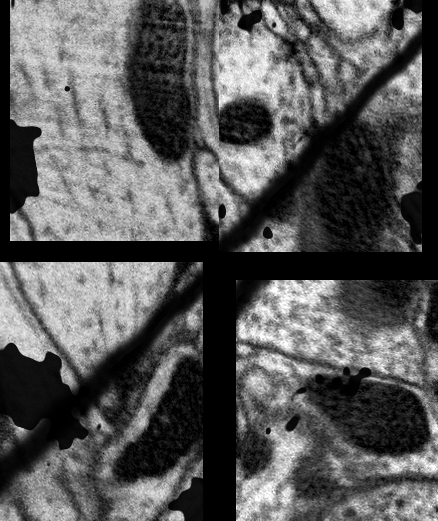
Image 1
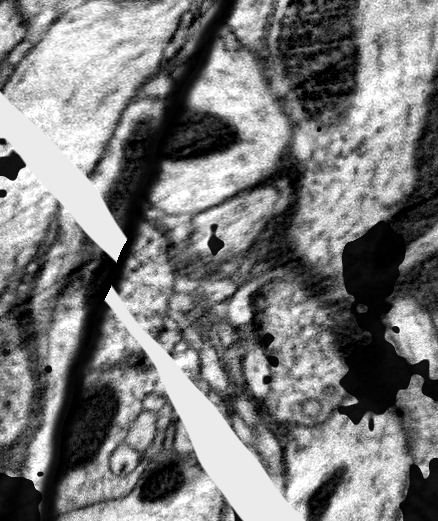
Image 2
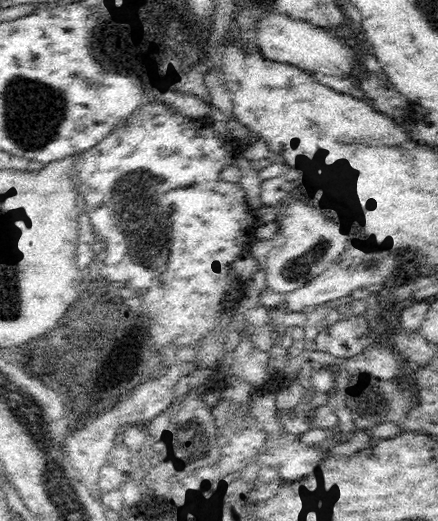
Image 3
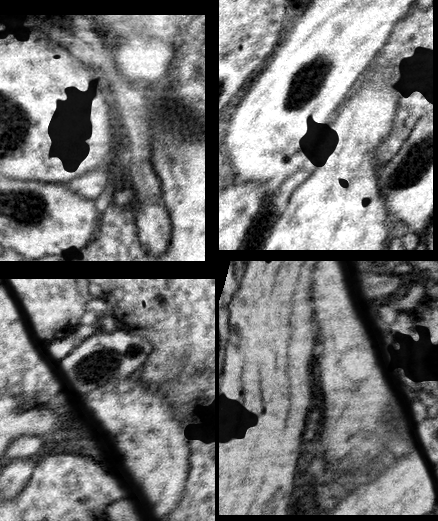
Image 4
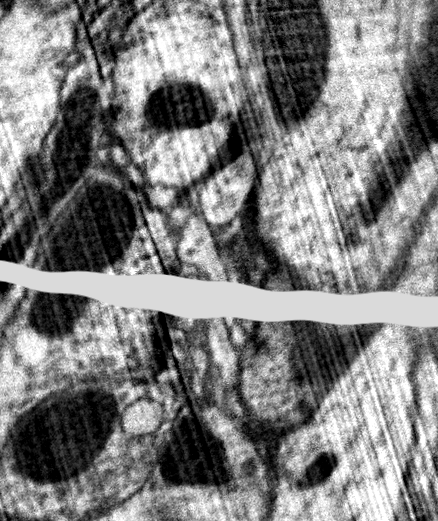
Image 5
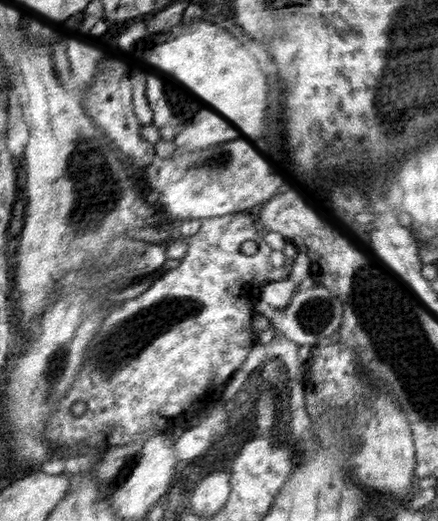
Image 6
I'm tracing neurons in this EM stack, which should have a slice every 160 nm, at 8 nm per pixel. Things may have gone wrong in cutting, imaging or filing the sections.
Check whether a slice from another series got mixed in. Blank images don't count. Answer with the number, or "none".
3

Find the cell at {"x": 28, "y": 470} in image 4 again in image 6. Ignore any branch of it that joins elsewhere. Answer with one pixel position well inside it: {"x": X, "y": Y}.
{"x": 211, "y": 496}

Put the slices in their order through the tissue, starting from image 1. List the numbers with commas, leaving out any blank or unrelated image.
1, 5, 2, 6, 4

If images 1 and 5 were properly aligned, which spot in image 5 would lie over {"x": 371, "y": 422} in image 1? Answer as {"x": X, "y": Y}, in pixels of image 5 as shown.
{"x": 58, "y": 454}

